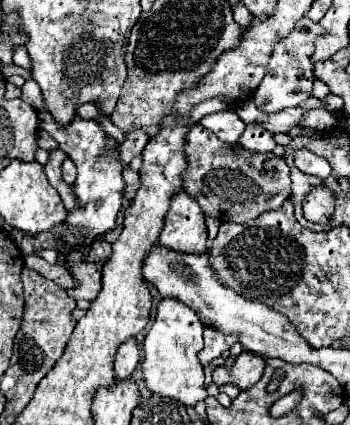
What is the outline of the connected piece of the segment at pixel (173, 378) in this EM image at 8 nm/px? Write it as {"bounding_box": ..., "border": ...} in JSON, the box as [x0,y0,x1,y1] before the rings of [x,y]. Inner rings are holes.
{"bounding_box":[142,297,206,405],"border":[[[162,297],[156,307],[156,319],[142,343],[144,349],[144,379],[152,393],[174,397],[184,405],[196,405],[198,401],[206,399],[204,387],[204,371],[198,359],[198,351],[202,349],[202,331],[204,325],[198,315],[174,297]]]}

